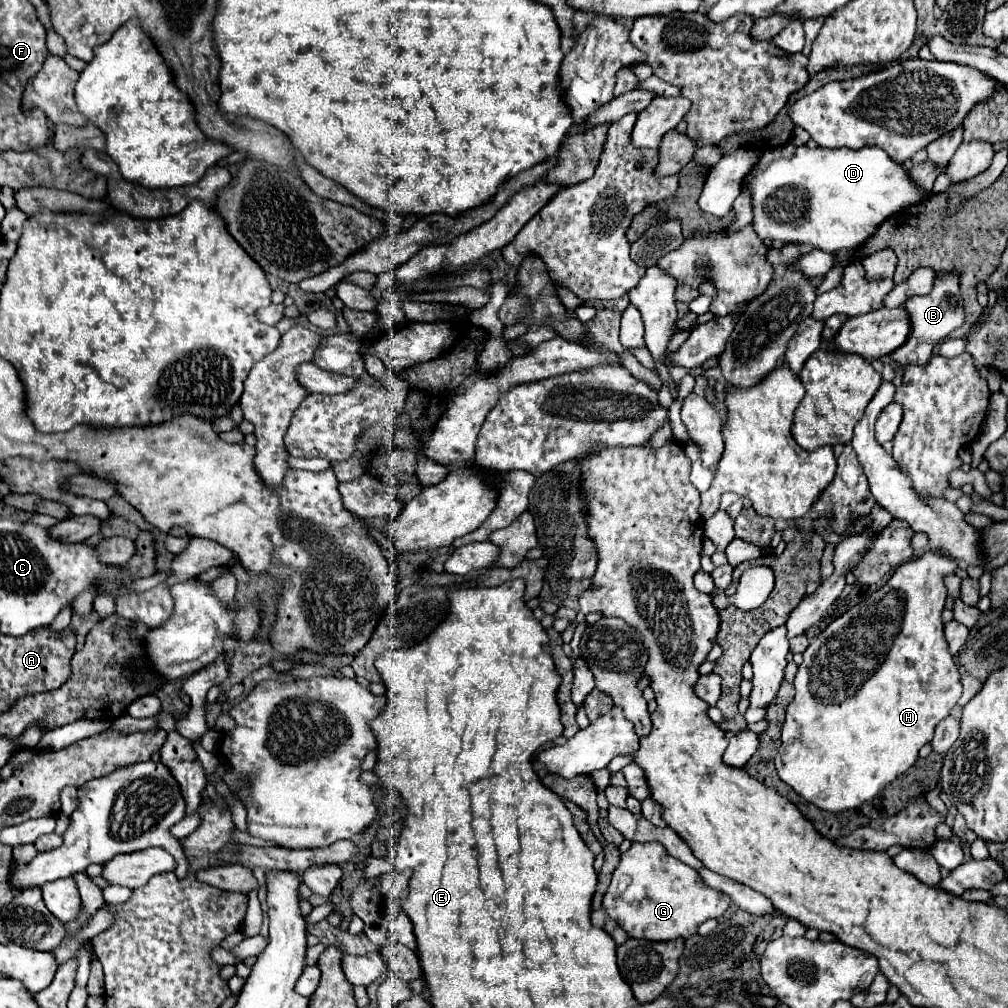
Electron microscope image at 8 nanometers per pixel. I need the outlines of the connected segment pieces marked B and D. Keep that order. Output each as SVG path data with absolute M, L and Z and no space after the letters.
M954 269L946 275L938 275L934 279L932 291L926 295L916 295L910 297L904 307L908 309L910 321L912 321L912 333L908 337L908 341L896 349L894 353L890 353L888 357L898 363L898 365L924 365L928 363L930 355L932 355L932 347L936 343L942 343L948 333L952 333L954 329L958 329L964 323L964 305L962 305L962 295L960 295L960 273Z
M786 143L776 149L764 151L752 173L746 177L744 187L752 193L752 225L760 239L778 239L782 243L812 245L828 253L860 247L860 243L868 241L868 237L876 233L876 227L880 227L884 219L906 207L924 203L928 197L932 197L932 191L924 191L924 187L912 183L912 177L908 175L906 167L890 159L890 155L880 147L808 149L806 145L796 147L792 143Z

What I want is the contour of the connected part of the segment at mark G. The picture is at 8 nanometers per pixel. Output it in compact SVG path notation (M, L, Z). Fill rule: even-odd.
M632 843L632 847L620 855L620 863L612 873L612 883L604 895L602 905L606 907L608 917L618 921L618 925L634 939L648 939L648 941L672 941L672 939L688 939L696 935L698 927L706 919L718 919L724 915L730 907L730 897L714 891L704 883L704 879L698 875L696 869L680 863L678 859L672 859L668 853L664 853L664 847L660 843Z

